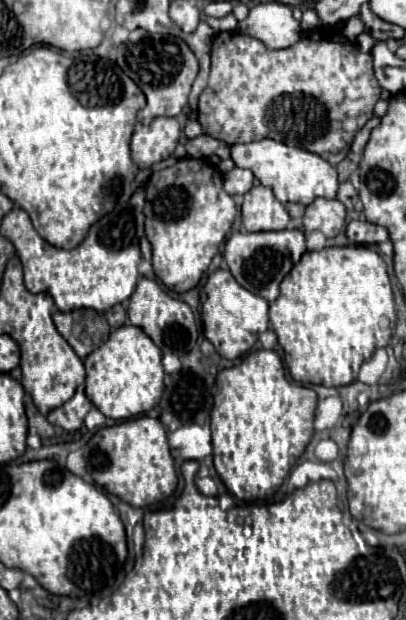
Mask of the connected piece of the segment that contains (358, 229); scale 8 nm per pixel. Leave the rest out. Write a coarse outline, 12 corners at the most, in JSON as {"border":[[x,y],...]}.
{"border":[[350,221],[346,237],[352,245],[378,245],[388,231],[368,221]]}

